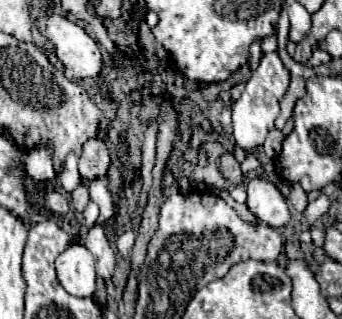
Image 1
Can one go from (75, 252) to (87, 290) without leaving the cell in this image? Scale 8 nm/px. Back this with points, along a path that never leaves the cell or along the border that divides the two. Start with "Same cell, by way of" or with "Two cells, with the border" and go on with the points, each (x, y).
Same cell, by way of (84, 264)

